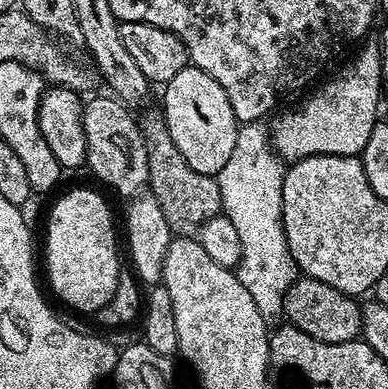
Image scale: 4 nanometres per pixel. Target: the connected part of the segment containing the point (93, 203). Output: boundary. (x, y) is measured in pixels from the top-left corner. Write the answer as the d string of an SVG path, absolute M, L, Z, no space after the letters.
M72 189L62 194L48 213L48 281L53 291L70 308L95 315L110 299L110 295L114 295L121 272L120 253L116 250L116 229L112 226L112 209L107 199L92 189Z

